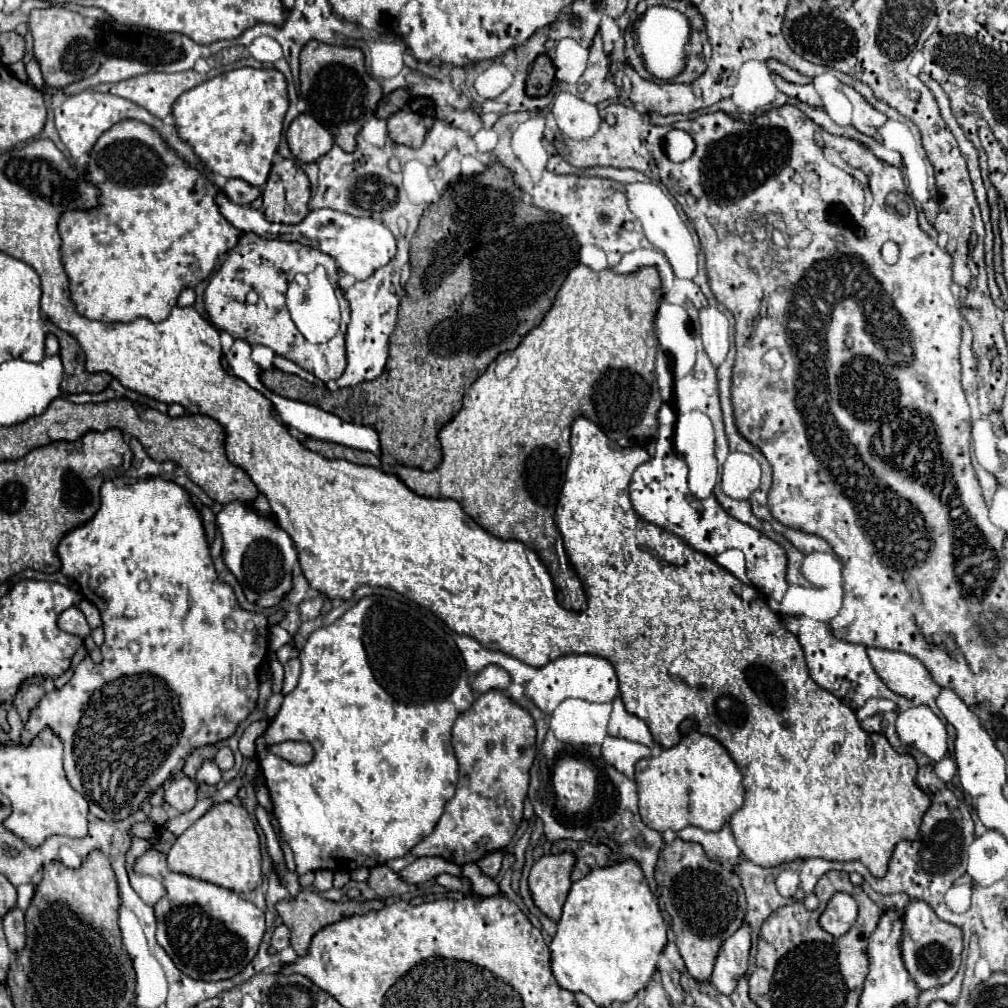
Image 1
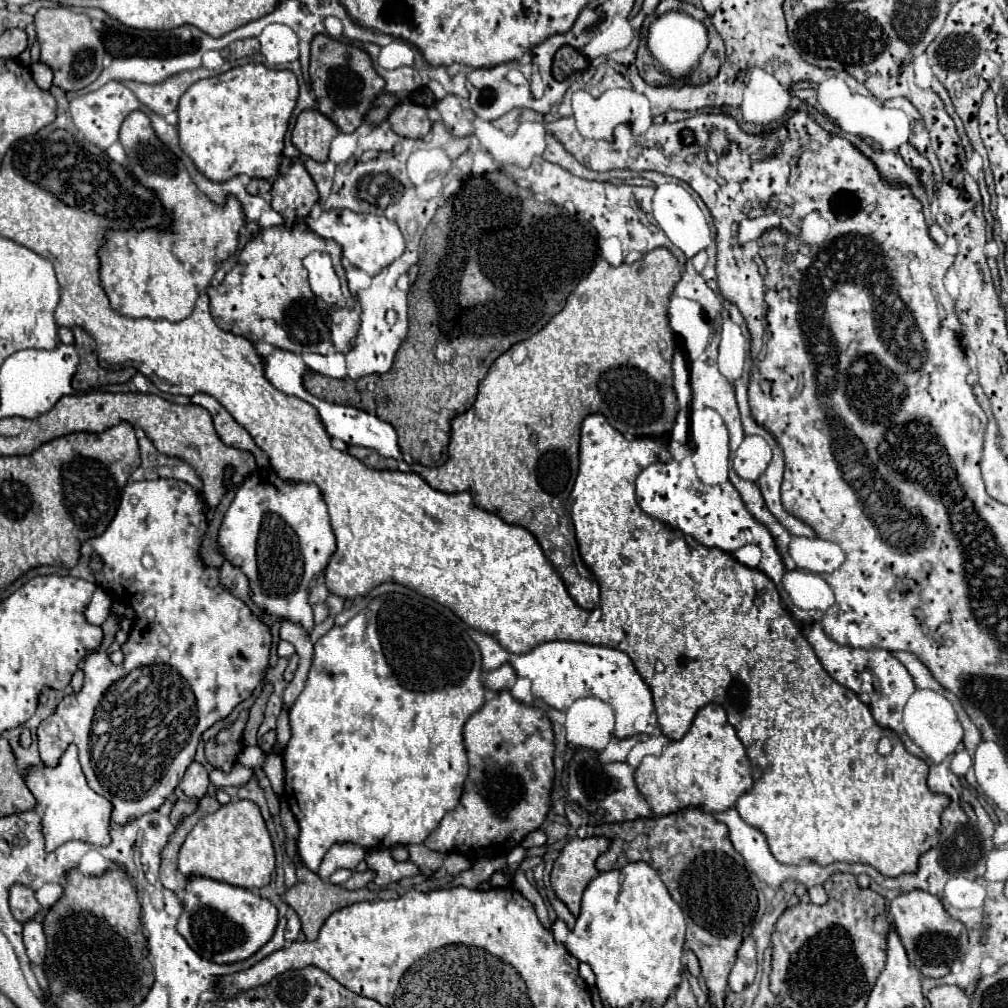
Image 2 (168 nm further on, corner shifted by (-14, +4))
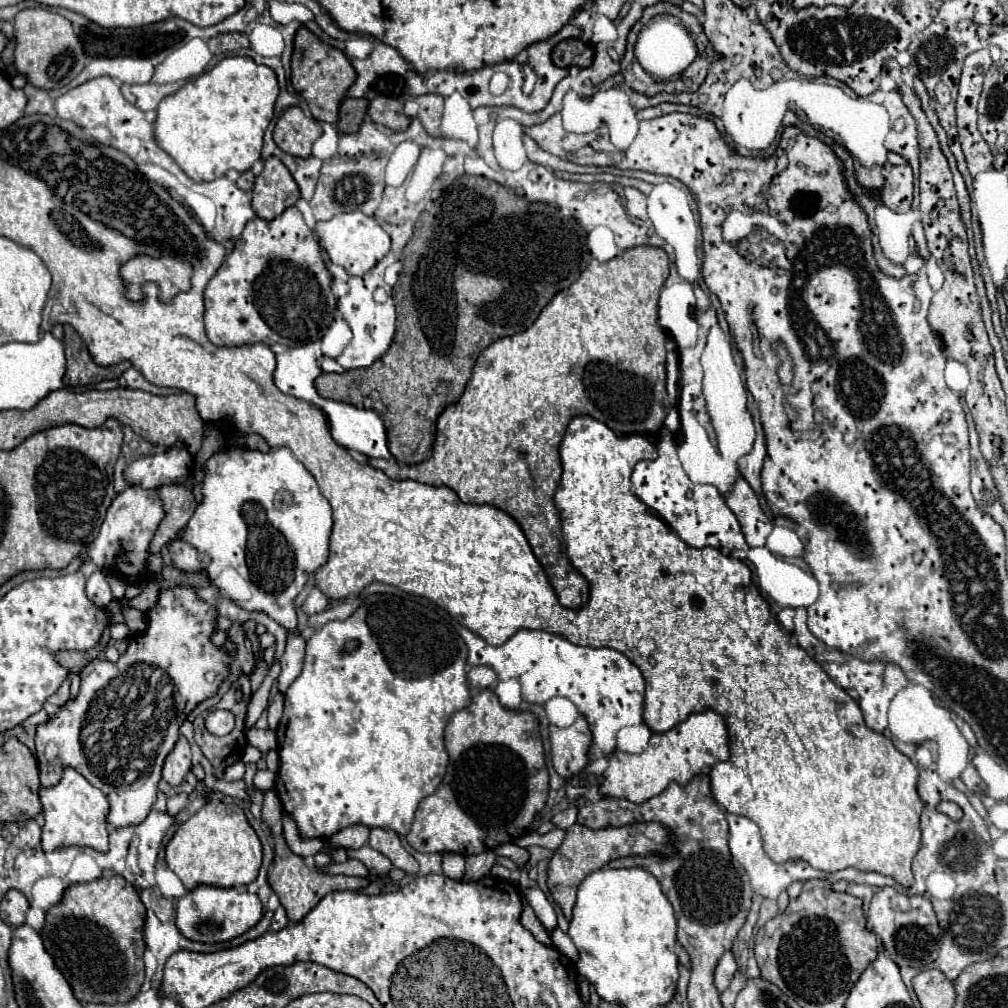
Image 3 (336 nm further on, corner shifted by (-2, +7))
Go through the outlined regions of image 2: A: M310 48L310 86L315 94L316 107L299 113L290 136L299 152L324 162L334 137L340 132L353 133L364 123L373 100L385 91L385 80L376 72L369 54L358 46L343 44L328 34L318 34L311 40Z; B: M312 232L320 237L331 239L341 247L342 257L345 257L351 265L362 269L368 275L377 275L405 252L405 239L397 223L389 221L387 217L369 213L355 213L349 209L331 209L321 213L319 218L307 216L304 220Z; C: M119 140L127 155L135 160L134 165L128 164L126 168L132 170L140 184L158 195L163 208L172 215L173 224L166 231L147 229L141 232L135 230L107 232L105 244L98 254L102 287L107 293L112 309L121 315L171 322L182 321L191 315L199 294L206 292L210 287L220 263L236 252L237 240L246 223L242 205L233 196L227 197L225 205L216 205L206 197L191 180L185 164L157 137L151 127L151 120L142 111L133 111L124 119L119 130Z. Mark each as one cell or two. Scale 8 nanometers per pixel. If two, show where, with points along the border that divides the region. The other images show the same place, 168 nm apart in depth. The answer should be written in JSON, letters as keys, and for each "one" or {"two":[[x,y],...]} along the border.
{"A":{"two":[[315,108],[322,112],[340,131]]},"B":"one","C":"one"}

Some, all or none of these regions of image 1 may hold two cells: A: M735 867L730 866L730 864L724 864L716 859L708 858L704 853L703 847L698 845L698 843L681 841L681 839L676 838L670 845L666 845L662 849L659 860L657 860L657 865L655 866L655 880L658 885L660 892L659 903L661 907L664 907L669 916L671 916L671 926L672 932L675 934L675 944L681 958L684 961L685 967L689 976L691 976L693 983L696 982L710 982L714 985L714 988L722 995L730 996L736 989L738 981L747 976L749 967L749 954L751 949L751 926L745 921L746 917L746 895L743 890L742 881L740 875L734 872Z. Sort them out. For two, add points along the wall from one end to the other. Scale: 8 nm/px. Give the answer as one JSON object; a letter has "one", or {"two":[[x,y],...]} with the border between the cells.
{"A":{"two":[[744,920],[720,945],[708,981]]}}

